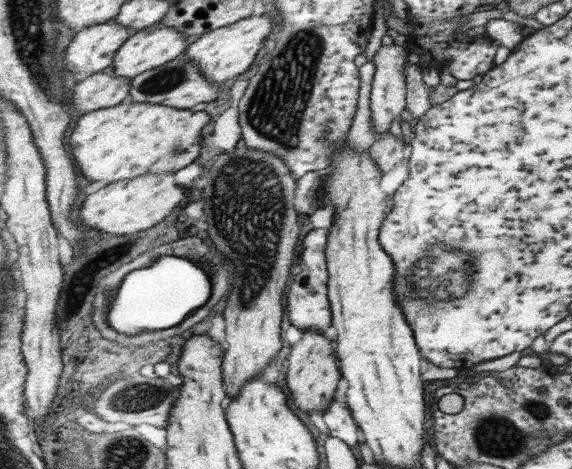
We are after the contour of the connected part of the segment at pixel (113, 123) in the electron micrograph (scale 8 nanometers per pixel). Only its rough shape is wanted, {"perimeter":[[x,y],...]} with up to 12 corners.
{"perimeter":[[128,100],[82,115],[80,174],[109,184],[195,163],[213,115]]}

